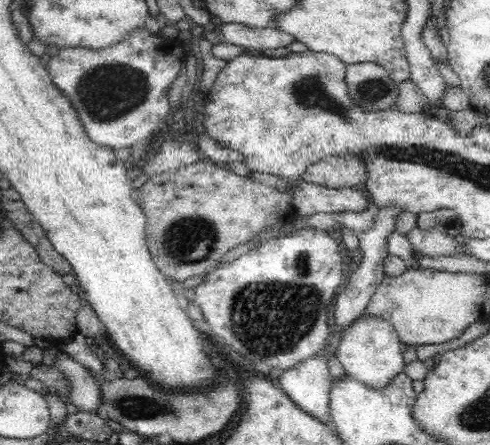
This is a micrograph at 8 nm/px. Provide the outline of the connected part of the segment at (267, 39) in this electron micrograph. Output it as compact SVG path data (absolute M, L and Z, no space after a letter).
M221 23L219 32L226 43L237 45L245 51L251 49L260 53L267 49L287 47L296 40L294 36L273 26L253 29L239 23Z

